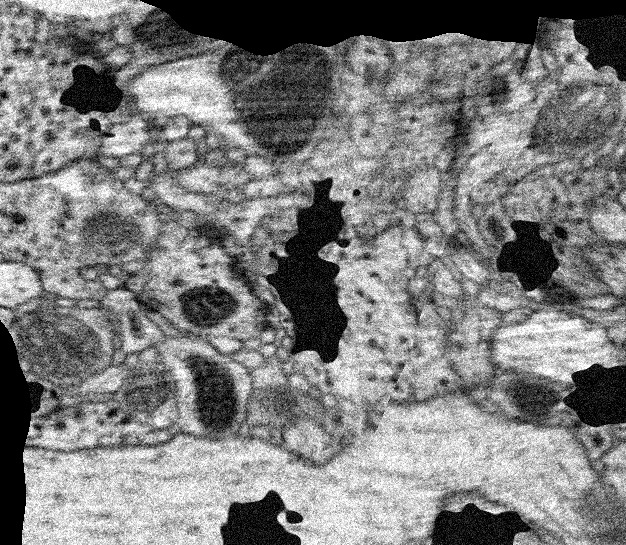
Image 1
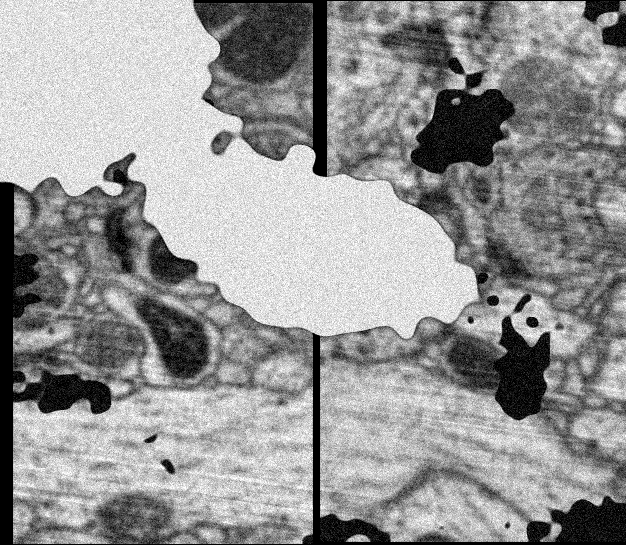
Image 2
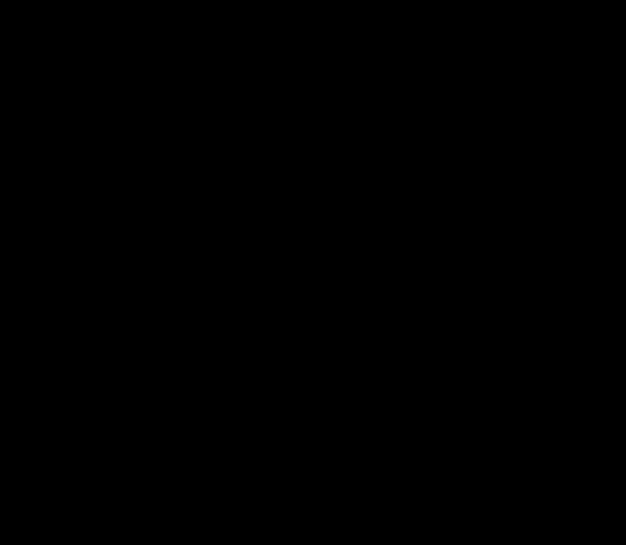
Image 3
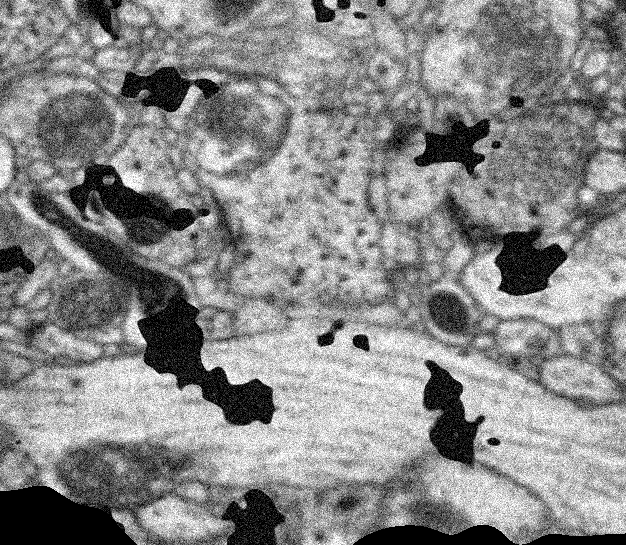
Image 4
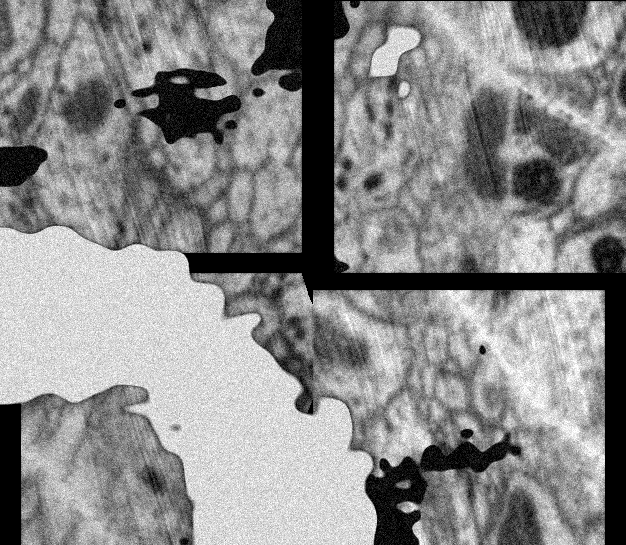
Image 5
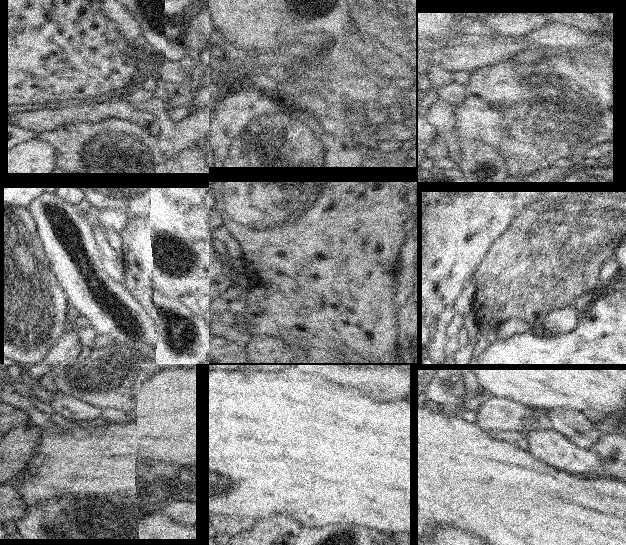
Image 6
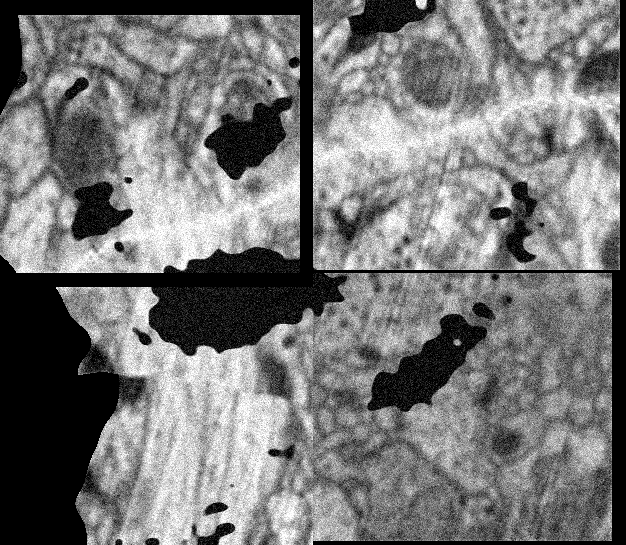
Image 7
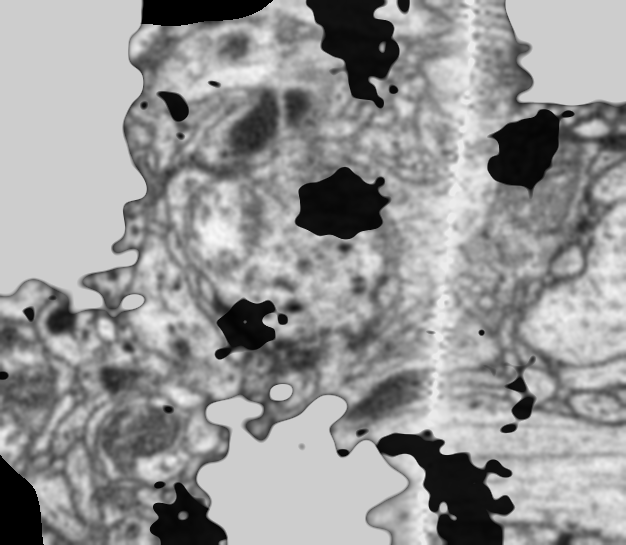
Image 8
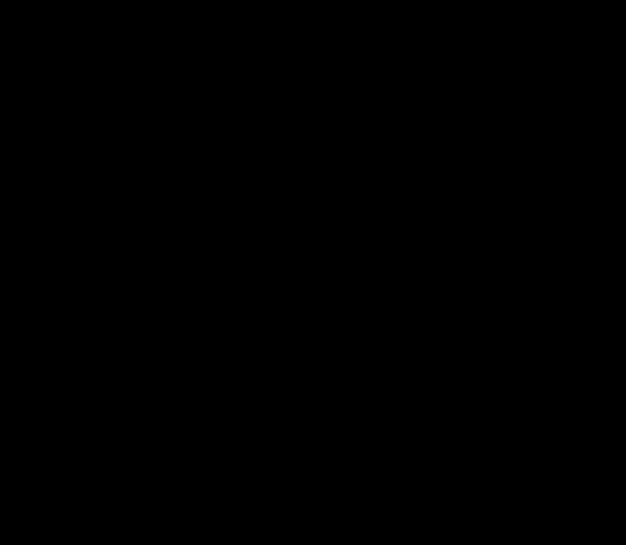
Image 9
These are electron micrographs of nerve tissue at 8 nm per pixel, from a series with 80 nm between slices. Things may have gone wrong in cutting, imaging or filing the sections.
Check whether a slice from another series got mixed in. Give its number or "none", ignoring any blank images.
5

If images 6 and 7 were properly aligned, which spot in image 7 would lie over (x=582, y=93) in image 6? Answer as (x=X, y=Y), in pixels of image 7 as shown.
(x=588, y=528)

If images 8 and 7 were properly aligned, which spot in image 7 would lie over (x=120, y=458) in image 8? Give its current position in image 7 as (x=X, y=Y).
(x=229, y=98)

